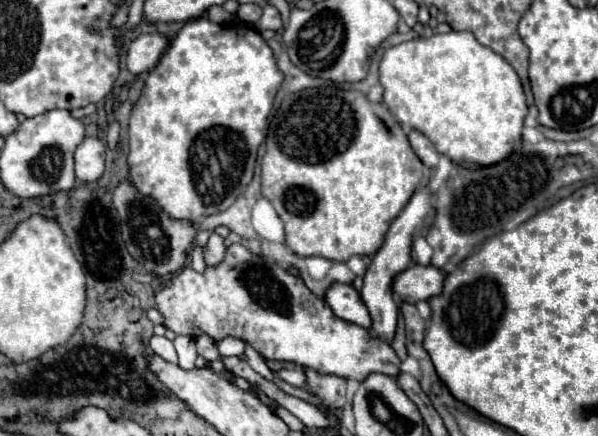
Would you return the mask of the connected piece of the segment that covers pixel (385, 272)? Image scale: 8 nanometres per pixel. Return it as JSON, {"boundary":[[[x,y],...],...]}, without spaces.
{"boundary":[[[420,189],[412,195],[412,199],[408,201],[408,205],[402,209],[402,213],[392,221],[384,245],[378,249],[378,253],[372,257],[366,275],[364,275],[364,285],[360,289],[360,297],[364,307],[370,313],[372,325],[368,329],[370,335],[378,337],[378,339],[388,339],[392,341],[396,335],[396,323],[398,323],[398,305],[394,303],[394,293],[392,293],[392,279],[396,273],[404,271],[408,267],[410,259],[410,249],[412,249],[412,241],[414,237],[418,237],[424,229],[428,229],[432,225],[434,219],[434,207],[432,207],[432,195],[428,189]]]}

